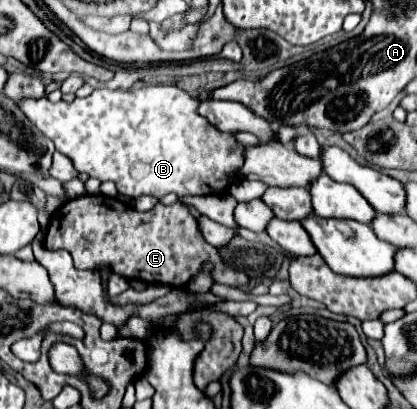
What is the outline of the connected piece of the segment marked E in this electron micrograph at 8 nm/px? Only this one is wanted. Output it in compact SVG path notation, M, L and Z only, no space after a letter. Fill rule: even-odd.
M82 195L60 205L52 217L46 233L48 249L66 249L76 269L110 269L112 273L142 283L164 283L170 287L184 287L204 263L212 263L212 279L216 283L246 287L250 283L246 273L228 269L216 249L198 233L196 219L184 205L158 203L152 211L140 213L120 199L106 195Z

